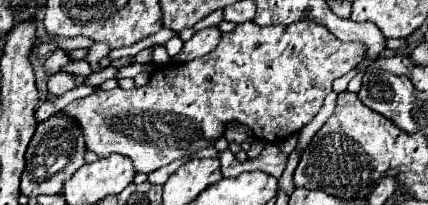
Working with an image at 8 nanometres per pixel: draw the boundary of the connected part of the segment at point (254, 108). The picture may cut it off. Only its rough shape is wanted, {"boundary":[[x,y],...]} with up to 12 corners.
{"boundary":[[316,22],[240,24],[214,52],[64,110],[154,172],[230,122],[298,134],[364,60]]}

